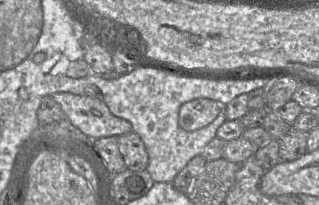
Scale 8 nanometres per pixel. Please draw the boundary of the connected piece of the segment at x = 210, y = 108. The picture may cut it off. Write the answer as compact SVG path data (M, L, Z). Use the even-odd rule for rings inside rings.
M197 98L181 105L179 126L187 132L209 125L221 112L221 104L209 98Z

